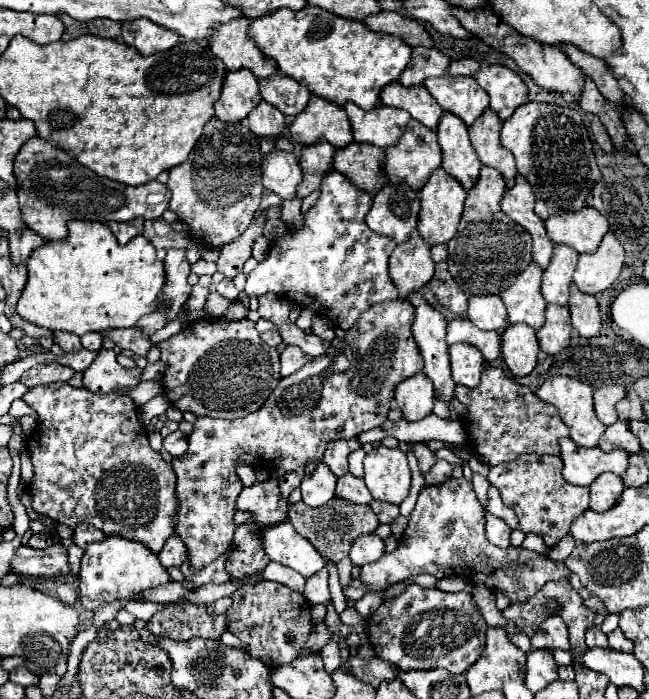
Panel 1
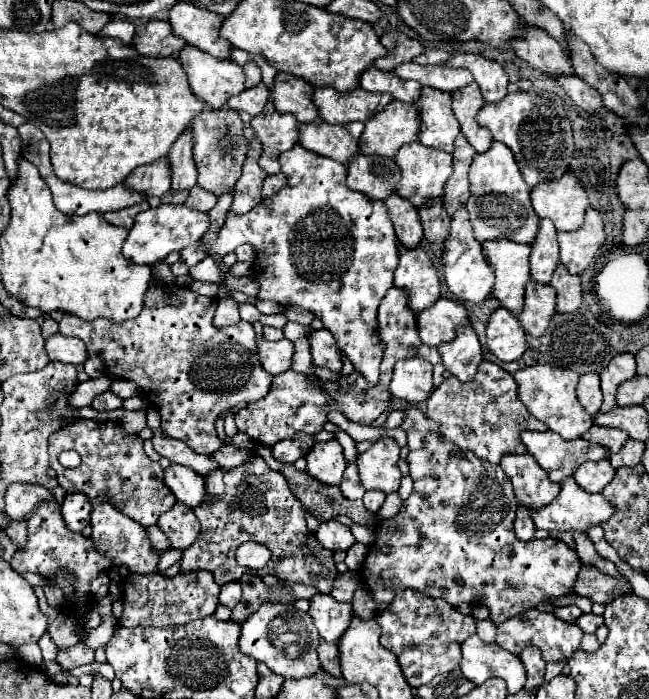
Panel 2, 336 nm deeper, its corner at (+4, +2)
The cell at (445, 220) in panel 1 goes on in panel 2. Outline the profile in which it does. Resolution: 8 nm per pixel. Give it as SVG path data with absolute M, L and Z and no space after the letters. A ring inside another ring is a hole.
M412 141L412 143L406 143L398 149L394 161L400 167L400 175L402 175L396 185L396 193L400 197L410 199L414 207L422 207L422 203L426 199L442 197L444 181L452 173L452 155L450 153L440 151L440 149L432 149L432 147L424 147L424 145L420 145L420 141Z

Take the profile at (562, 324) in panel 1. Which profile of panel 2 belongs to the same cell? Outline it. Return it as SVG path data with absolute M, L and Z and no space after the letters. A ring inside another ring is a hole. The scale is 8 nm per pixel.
M528 281L526 283L526 295L524 295L524 311L520 315L520 323L524 317L524 329L534 335L540 337L552 315L556 313L556 291L550 285L540 285L536 281Z

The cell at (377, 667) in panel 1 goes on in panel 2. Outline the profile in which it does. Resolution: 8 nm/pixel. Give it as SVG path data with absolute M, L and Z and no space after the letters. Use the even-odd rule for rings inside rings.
M320 639L318 657L320 657L322 669L324 669L326 673L330 673L332 677L340 679L340 661L338 661L338 649L336 649L336 645Z

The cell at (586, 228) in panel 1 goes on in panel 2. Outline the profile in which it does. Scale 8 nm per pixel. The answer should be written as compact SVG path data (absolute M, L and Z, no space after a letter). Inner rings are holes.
M564 173L556 181L538 183L530 199L538 217L552 219L558 231L580 229L584 223L584 209L590 205L586 191L572 173Z

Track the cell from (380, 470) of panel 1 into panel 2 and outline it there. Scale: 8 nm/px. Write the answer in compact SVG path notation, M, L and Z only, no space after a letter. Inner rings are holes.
M384 437L376 441L368 451L360 453L356 463L364 489L378 489L384 493L398 491L402 479L398 459L400 447L392 437Z

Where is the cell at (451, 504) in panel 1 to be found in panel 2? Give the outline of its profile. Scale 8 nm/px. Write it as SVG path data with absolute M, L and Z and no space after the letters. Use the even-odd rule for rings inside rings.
M406 407L402 429L408 435L408 465L414 489L402 503L402 509L392 519L382 519L376 525L376 539L364 559L364 569L370 577L370 589L378 611L384 611L394 595L404 589L418 589L430 597L440 597L452 607L460 603L484 605L492 611L492 623L500 625L508 617L532 609L542 601L562 597L574 585L582 567L574 549L562 539L548 537L520 541L514 535L514 517L518 501L506 473L500 465L478 459L472 451L464 451L452 441L442 439L440 425L424 415L420 407Z

